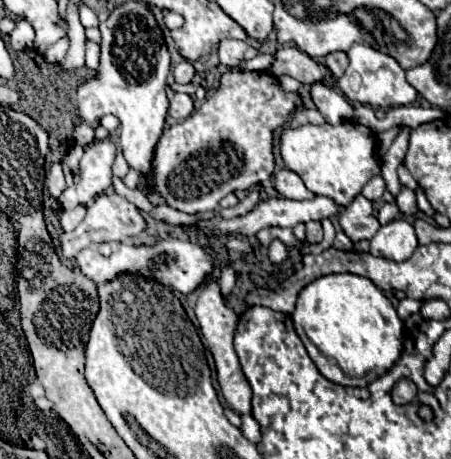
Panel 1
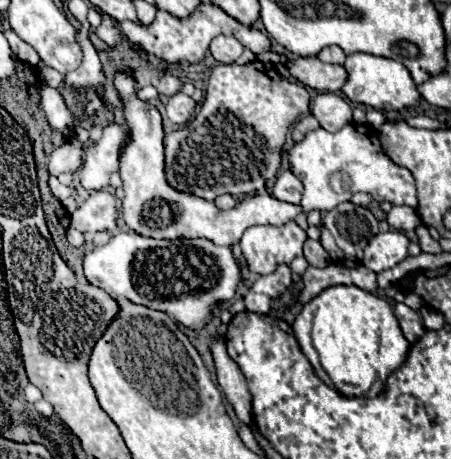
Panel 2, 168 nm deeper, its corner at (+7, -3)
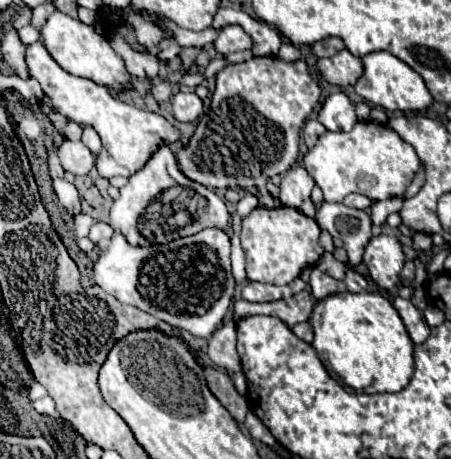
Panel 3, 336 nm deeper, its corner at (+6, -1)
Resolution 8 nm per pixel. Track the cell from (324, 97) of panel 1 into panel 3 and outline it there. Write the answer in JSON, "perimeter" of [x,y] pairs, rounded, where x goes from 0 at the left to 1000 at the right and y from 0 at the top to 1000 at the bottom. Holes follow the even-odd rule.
{"perimeter":[[[747,200],[747,205],[734,205],[712,240],[707,240],[707,266],[725,279],[725,283],[761,283],[761,288],[774,288],[783,279],[783,270],[792,266],[792,253],[787,253],[787,227],[761,205],[761,200]]]}

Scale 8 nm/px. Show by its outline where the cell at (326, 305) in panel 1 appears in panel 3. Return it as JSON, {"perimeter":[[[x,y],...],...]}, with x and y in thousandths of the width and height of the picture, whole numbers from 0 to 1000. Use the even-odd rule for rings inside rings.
{"perimeter":[[[800,636],[800,641],[738,641],[716,649],[712,658],[698,662],[694,693],[690,693],[694,719],[698,719],[698,749],[707,767],[721,776],[729,802],[738,815],[769,837],[783,850],[805,850],[831,832],[840,819],[840,854],[885,854],[907,837],[907,824],[916,819],[920,789],[916,789],[916,745],[902,728],[902,715],[871,671],[871,662],[849,649],[836,636]]]}

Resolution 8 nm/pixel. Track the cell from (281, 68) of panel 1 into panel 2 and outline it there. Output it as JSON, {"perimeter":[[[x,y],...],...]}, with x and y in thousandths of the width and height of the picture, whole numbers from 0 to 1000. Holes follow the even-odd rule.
{"perimeter":[[[705,126],[634,131],[634,148],[652,174],[705,200],[749,200],[767,179],[763,144],[718,139]]]}

